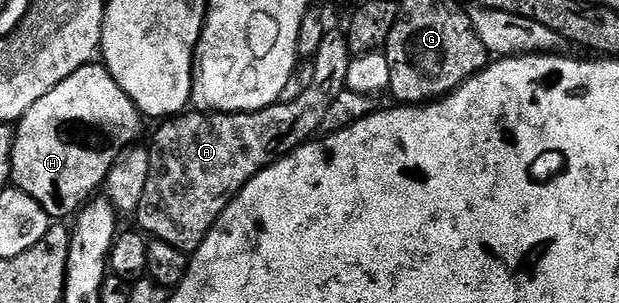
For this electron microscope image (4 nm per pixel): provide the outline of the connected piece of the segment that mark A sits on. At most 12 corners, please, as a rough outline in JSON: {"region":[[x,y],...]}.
{"region":[[329,30],[293,102],[188,110],[149,143],[138,227],[195,253],[346,89]]}

